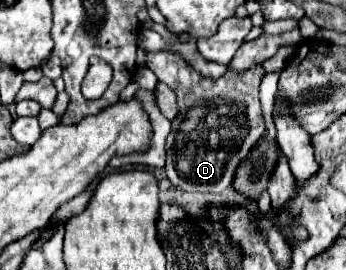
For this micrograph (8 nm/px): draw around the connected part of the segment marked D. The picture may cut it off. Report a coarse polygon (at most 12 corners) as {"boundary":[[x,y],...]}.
{"boundary":[[167,50],[167,178],[223,192],[265,132],[263,66],[211,80]]}

